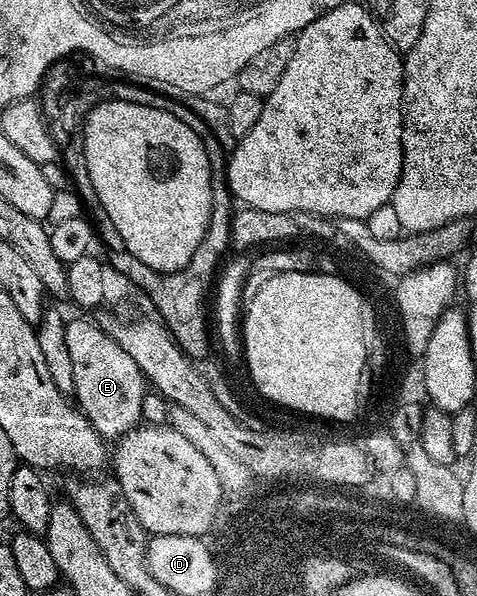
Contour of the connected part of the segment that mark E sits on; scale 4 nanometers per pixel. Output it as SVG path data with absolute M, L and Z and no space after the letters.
M92 319L72 320L65 325L67 351L75 362L76 407L82 409L86 418L103 438L120 438L142 423L143 398L147 381L139 366L123 351L123 346L108 336Z

